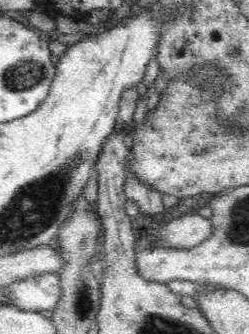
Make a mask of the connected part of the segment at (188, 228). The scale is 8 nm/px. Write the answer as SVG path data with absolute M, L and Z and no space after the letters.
M188 214L160 226L158 240L151 247L190 249L211 236L213 221L198 214Z

